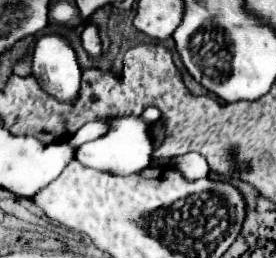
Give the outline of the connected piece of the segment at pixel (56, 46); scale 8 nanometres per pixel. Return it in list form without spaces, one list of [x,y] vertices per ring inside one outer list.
[[[46,34],[36,42],[32,70],[42,88],[60,102],[72,102],[76,98],[82,70],[72,42],[62,34]]]

